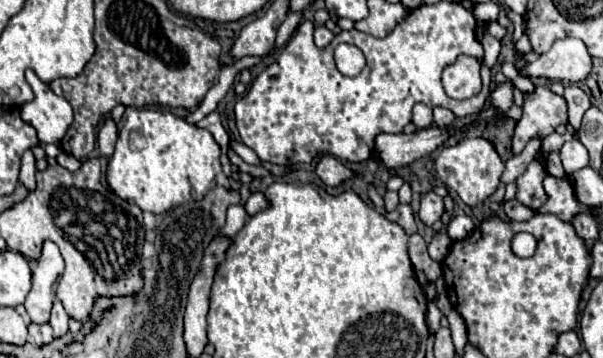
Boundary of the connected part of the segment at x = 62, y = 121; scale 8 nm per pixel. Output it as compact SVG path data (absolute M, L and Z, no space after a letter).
M27 69L25 77L35 93L35 99L21 105L21 119L33 125L41 143L59 143L73 121L71 103L65 97L55 95L33 69Z

